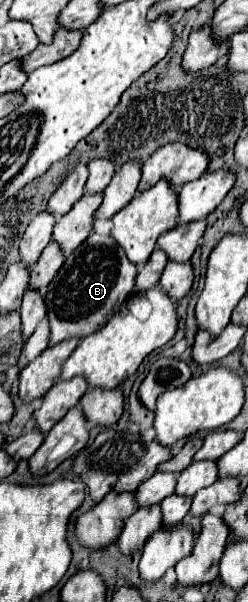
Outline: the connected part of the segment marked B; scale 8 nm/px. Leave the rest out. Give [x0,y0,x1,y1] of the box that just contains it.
[44,232,136,344]

